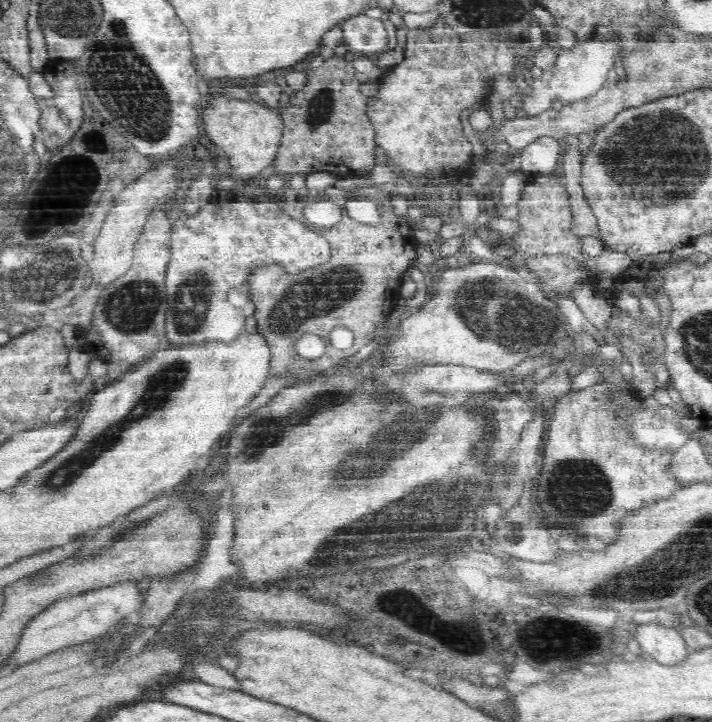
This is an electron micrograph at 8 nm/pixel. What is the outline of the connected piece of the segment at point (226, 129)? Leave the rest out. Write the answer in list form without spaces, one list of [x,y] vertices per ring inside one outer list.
[[[226,95],[206,102],[202,109],[203,136],[214,142],[222,156],[228,158],[230,177],[240,185],[251,182],[266,166],[274,163],[280,150],[284,127],[279,111]]]

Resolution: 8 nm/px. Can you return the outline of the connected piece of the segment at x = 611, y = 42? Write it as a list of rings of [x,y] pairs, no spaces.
[[[611,34],[611,38],[601,44],[593,35],[588,40],[582,40],[576,48],[572,50],[562,50],[557,56],[556,68],[550,72],[544,72],[542,76],[534,80],[532,85],[533,96],[530,98],[523,97],[522,110],[526,114],[526,118],[536,116],[540,111],[548,108],[554,102],[554,98],[560,98],[561,102],[579,99],[596,93],[598,88],[606,80],[608,70],[612,68],[614,62],[619,56],[619,44],[616,43],[616,38]]]

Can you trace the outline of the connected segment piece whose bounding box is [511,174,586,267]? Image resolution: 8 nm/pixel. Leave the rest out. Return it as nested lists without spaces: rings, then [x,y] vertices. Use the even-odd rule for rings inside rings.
[[[550,174],[528,178],[517,204],[519,210],[517,220],[521,224],[521,230],[511,236],[515,244],[513,250],[517,250],[522,256],[528,253],[564,253],[578,257],[586,267],[578,236],[569,229],[571,206],[562,181]]]

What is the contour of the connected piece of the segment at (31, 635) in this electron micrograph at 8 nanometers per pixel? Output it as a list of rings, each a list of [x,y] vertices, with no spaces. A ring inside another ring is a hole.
[[[134,586],[102,588],[98,592],[86,592],[71,599],[60,599],[59,603],[52,604],[32,620],[32,624],[24,632],[18,654],[8,662],[5,673],[65,647],[88,645],[90,641],[106,636],[110,626],[116,625],[124,616],[133,616],[137,612],[143,597],[136,590],[138,589]]]

